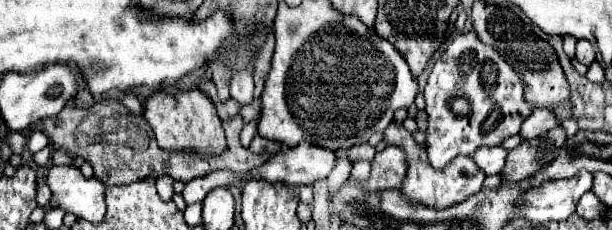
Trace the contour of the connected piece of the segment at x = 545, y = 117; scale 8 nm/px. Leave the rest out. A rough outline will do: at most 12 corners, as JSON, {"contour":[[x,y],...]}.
{"contour":[[536,108],[522,124],[524,140],[560,126],[554,110]]}

